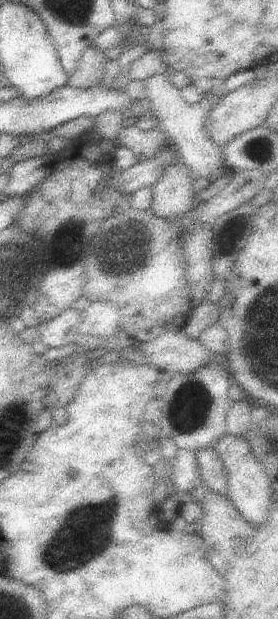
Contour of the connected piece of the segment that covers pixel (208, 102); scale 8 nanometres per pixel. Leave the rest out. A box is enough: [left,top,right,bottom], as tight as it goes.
[144,73,228,186]

